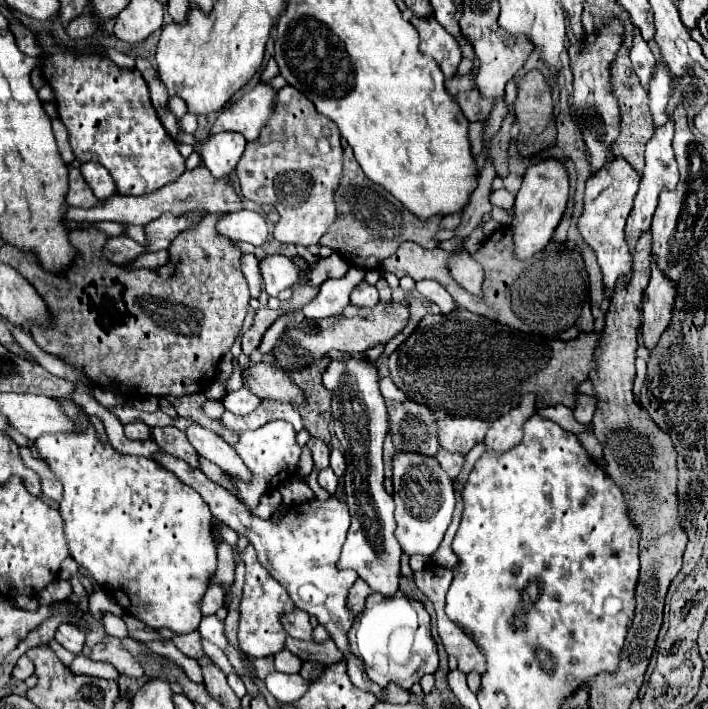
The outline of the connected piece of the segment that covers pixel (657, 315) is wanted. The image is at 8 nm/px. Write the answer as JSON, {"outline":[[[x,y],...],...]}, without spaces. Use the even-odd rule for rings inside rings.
{"outline":[[[652,260],[652,276],[642,296],[642,338],[646,350],[652,350],[660,334],[670,324],[672,304],[676,296],[676,286],[664,272],[660,272],[658,262]]]}

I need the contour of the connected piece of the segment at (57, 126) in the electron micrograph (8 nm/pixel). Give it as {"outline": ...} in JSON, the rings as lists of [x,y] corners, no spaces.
{"outline":[[[56,118],[52,120],[52,130],[54,130],[54,136],[56,136],[56,144],[58,144],[58,150],[60,150],[60,156],[66,164],[70,164],[74,160],[72,156],[72,150],[70,150],[70,144],[68,144],[68,132],[64,128],[64,124]]]}

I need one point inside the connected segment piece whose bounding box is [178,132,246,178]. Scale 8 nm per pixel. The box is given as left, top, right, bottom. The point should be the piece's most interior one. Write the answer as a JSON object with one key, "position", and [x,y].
{"position":[220,152]}

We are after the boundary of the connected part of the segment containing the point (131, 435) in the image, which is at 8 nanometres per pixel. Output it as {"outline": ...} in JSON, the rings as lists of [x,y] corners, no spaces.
{"outline":[[[132,422],[124,425],[124,433],[130,440],[148,440],[152,438],[150,428],[144,422]]]}

